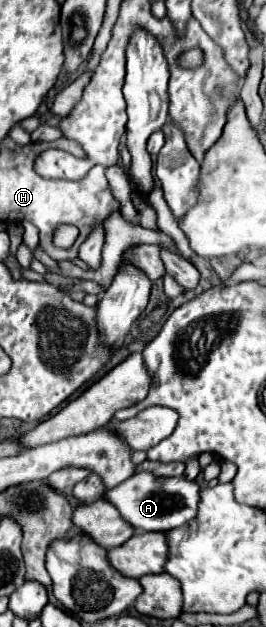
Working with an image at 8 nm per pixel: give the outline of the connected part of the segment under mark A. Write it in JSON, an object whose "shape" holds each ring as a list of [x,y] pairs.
{"shape":[[[135,472],[131,480],[107,490],[105,500],[117,506],[117,510],[141,532],[167,532],[177,526],[183,526],[197,518],[199,508],[199,490],[197,482],[187,478],[157,478],[149,472]]]}

